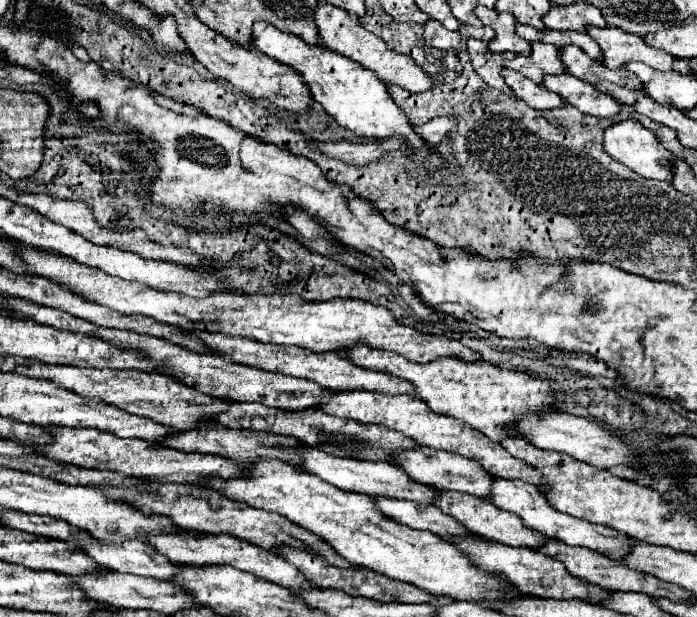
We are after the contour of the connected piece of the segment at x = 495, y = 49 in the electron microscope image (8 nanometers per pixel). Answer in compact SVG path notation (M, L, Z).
M476 7L474 13L484 25L490 25L496 31L496 37L490 41L488 49L492 53L520 53L520 55L530 55L532 45L516 35L516 19L514 15L500 13L496 9L486 9L486 7Z

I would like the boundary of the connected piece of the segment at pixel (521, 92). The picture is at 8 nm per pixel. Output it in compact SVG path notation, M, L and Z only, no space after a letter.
M504 69L502 75L506 79L506 85L514 91L514 95L524 99L532 109L558 109L558 107L562 107L566 103L558 93L552 93L546 87L536 85L534 81L526 79L518 71Z

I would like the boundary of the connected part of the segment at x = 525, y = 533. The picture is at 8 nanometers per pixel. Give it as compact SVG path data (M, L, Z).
M436 489L436 497L434 497L434 507L438 507L442 513L454 517L458 523L462 523L466 529L490 539L490 541L500 541L512 547L530 547L534 549L538 543L542 543L542 539L546 539L542 533L532 531L528 527L522 525L522 521L518 519L518 515L502 511L498 507L494 507L490 501L474 497L474 495L466 495L460 491L438 491Z

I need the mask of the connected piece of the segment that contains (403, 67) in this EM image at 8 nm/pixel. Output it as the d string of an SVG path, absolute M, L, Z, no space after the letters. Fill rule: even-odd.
M320 3L318 13L314 17L316 17L324 47L328 47L352 61L358 61L362 67L374 71L378 75L378 79L384 81L386 85L398 85L410 93L422 93L422 91L428 91L434 87L432 77L414 59L410 59L410 55L400 55L400 53L390 51L382 39L378 39L374 33L366 31L360 25L360 21L354 15L350 15L348 11L342 11L334 5Z

